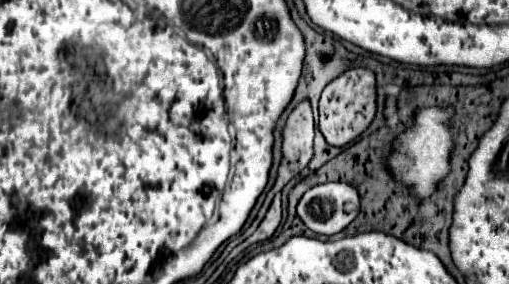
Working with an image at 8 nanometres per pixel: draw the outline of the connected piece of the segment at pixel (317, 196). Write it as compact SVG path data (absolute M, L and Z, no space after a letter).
M325 183L309 189L299 205L299 219L317 235L335 235L343 231L359 211L357 191L347 183Z

